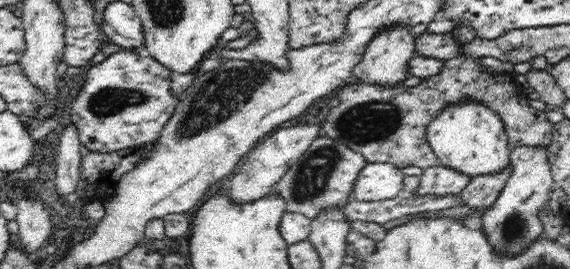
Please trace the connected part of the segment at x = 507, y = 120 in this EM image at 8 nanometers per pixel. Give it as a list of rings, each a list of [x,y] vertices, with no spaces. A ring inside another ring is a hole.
[[[459,55],[447,59],[441,73],[414,87],[387,88],[365,83],[345,85],[341,88],[339,105],[323,116],[320,129],[328,140],[361,154],[368,164],[390,163],[399,169],[409,165],[430,168],[439,166],[439,160],[426,139],[428,125],[453,104],[479,102],[501,118],[511,150],[518,147],[547,148],[553,141],[554,125],[547,120],[544,110],[529,106],[528,93],[529,88],[518,85],[513,74],[495,73],[477,65],[473,57]]]

